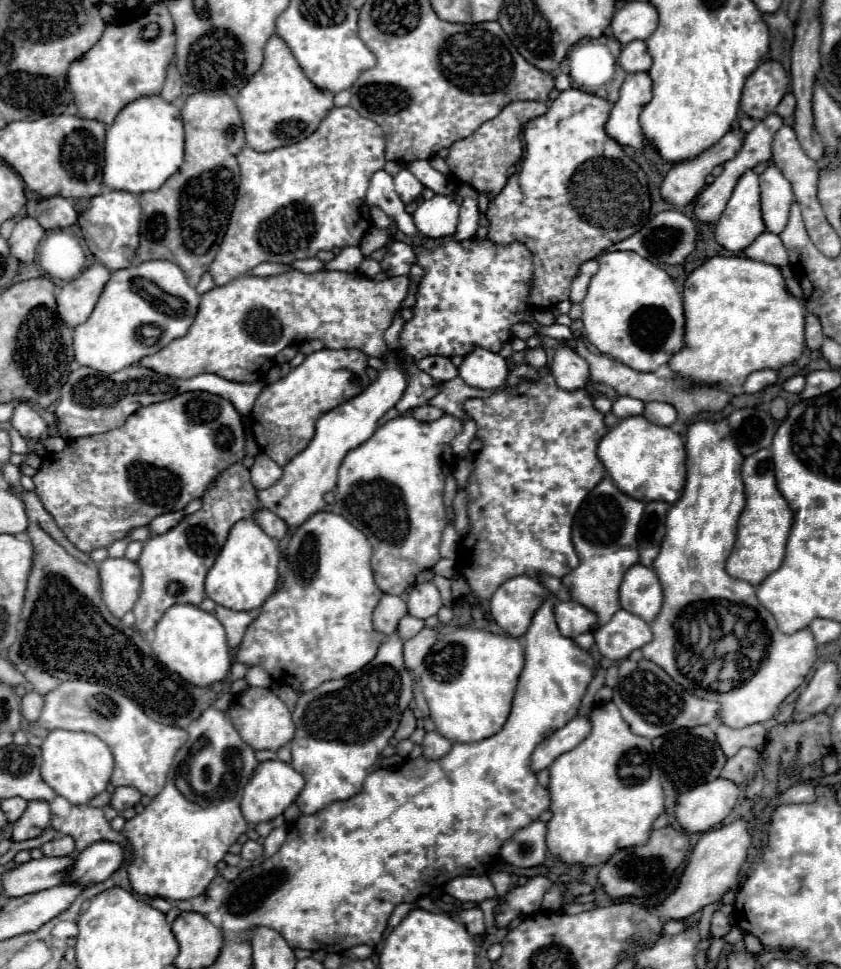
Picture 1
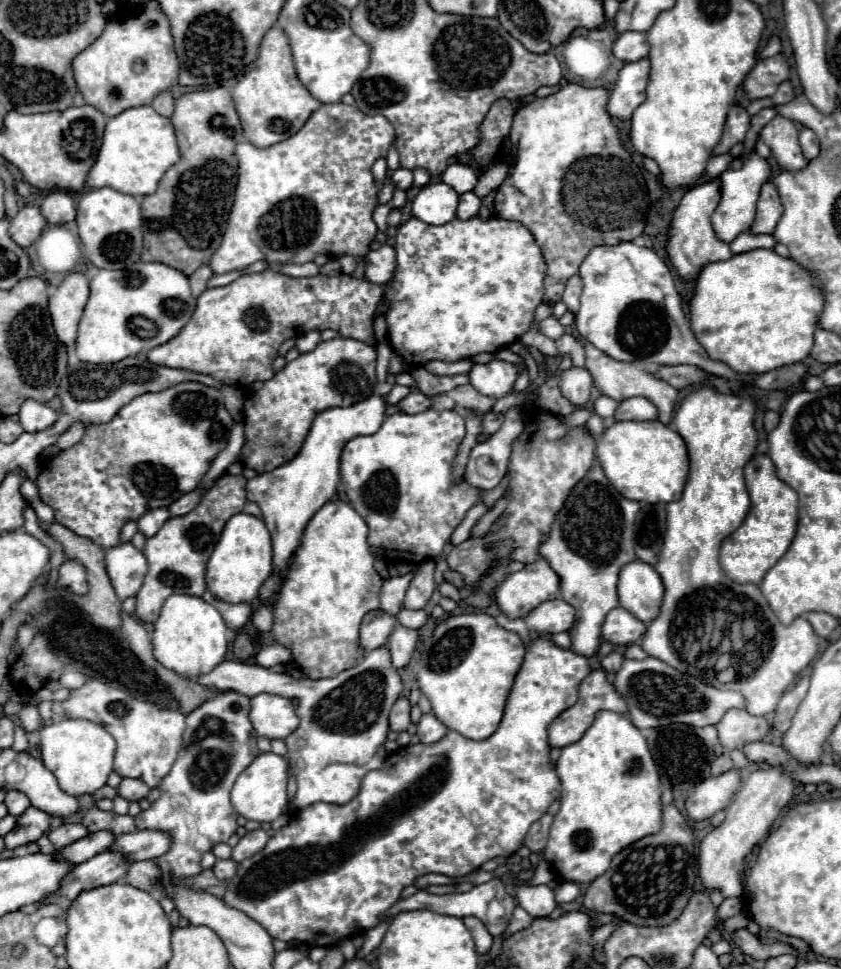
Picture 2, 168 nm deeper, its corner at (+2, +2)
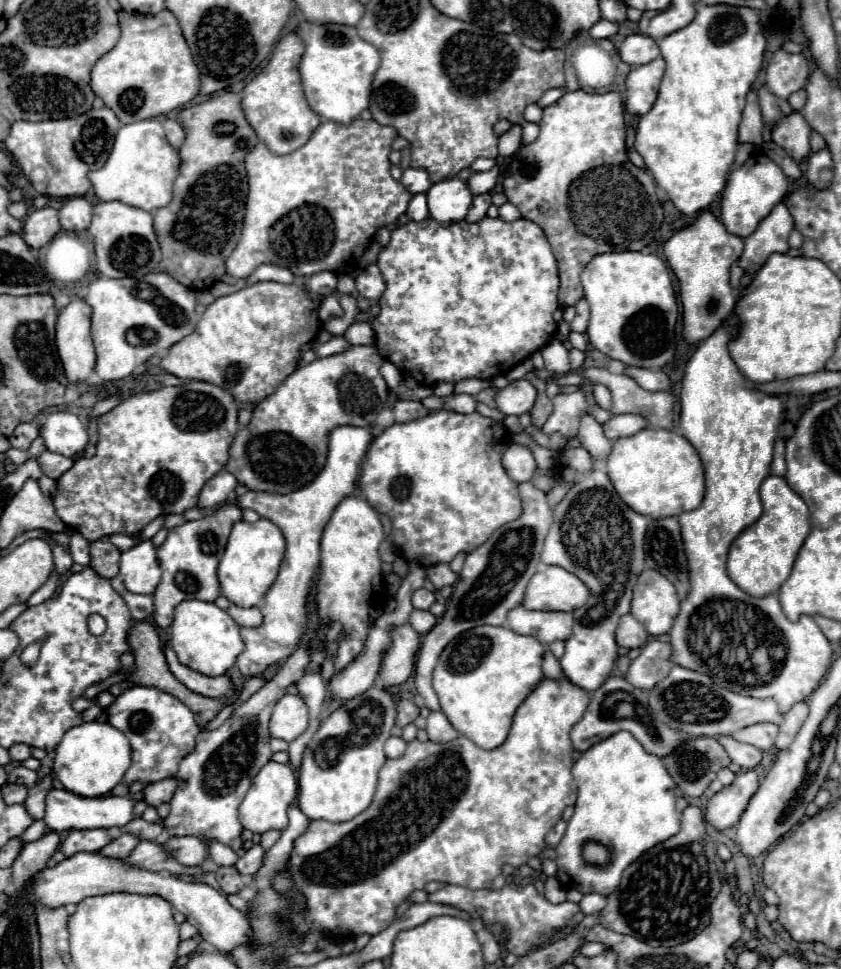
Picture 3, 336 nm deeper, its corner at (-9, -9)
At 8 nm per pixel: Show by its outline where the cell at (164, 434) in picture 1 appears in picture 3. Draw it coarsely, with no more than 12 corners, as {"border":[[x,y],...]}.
{"border":[[188,381],[98,419],[52,497],[86,541],[196,507],[238,403]]}

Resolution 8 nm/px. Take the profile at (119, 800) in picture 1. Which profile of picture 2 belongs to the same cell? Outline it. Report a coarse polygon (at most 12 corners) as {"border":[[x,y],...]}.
{"border":[[123,778],[119,796],[143,800],[151,788],[137,778]]}

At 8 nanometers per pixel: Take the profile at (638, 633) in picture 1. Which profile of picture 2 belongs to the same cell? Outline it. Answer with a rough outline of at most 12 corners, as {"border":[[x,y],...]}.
{"border":[[613,608],[603,638],[615,646],[637,642],[647,626],[625,608]]}

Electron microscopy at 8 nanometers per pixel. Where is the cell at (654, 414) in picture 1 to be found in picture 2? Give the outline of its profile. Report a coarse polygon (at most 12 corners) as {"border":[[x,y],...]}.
{"border":[[627,398],[615,420],[655,420],[657,410],[645,398]]}

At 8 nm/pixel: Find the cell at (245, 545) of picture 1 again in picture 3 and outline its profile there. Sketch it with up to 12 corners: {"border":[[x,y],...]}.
{"border":[[238,521],[218,565],[222,595],[256,607],[278,577],[282,531]]}

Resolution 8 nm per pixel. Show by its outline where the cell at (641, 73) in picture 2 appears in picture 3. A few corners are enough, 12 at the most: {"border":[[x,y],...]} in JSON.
{"border":[[664,59],[630,71],[626,111],[644,115],[656,103]]}

